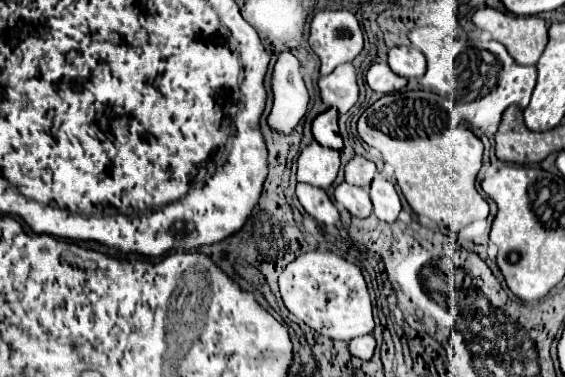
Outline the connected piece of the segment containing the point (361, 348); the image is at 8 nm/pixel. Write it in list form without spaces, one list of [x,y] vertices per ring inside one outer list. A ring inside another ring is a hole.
[[[366,334],[366,336],[358,336],[358,338],[352,338],[348,342],[350,346],[350,354],[360,358],[360,360],[370,360],[372,354],[374,354],[374,348],[376,348],[376,340],[372,334]]]

